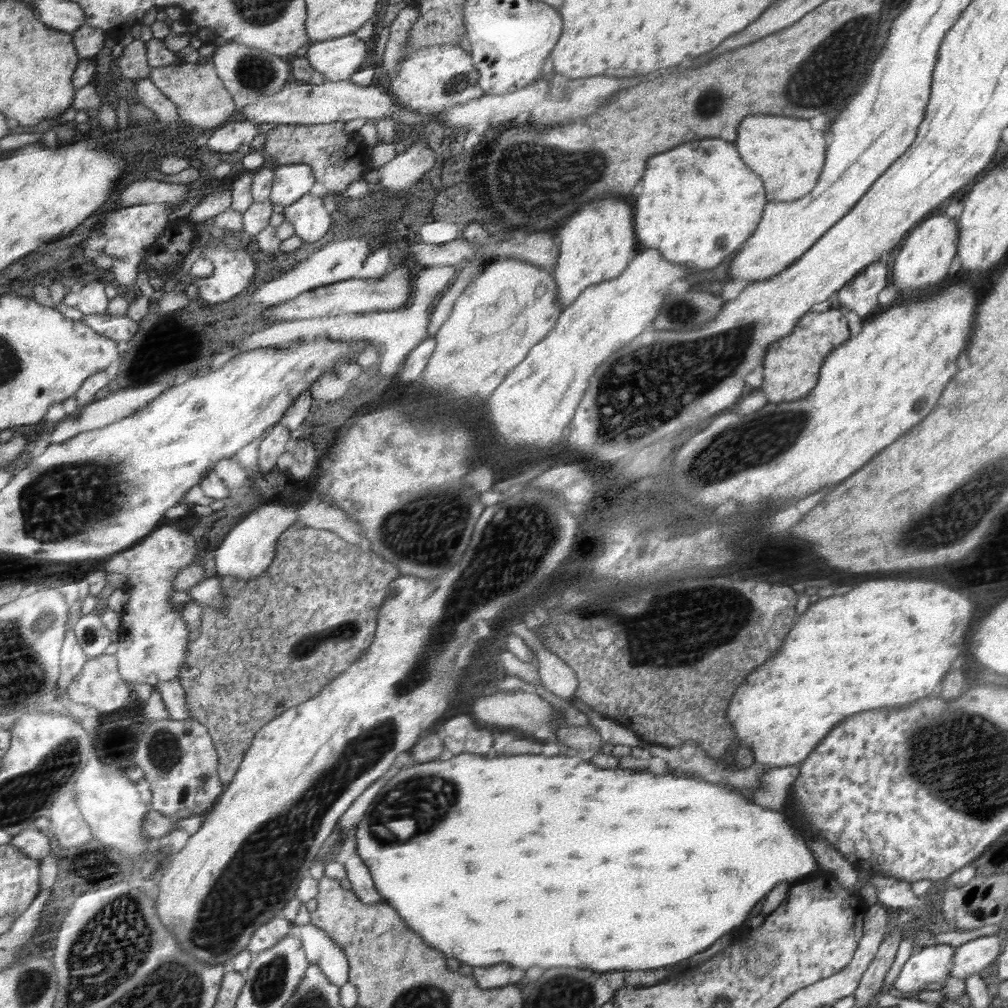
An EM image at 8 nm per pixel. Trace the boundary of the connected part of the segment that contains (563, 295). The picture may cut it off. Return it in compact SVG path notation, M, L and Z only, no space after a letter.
M616 198L598 200L580 208L556 232L560 238L559 257L552 268L555 281L559 284L560 304L566 308L578 298L587 287L618 278L627 270L636 256L634 240L635 224L632 224L632 208Z

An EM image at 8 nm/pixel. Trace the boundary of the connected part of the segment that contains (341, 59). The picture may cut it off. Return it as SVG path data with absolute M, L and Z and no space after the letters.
M344 35L340 38L313 41L306 54L312 68L321 72L328 81L348 80L360 70L368 54L366 44L356 35Z

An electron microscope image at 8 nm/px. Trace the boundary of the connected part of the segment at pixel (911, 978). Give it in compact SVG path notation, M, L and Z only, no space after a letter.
M932 944L912 952L892 986L916 995L926 984L943 982L950 976L954 956L955 948L949 944Z

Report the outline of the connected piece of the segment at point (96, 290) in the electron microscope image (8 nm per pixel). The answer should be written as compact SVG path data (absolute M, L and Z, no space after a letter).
M96 281L76 293L70 293L64 303L85 314L103 314L108 312L111 299L106 294L106 284Z

